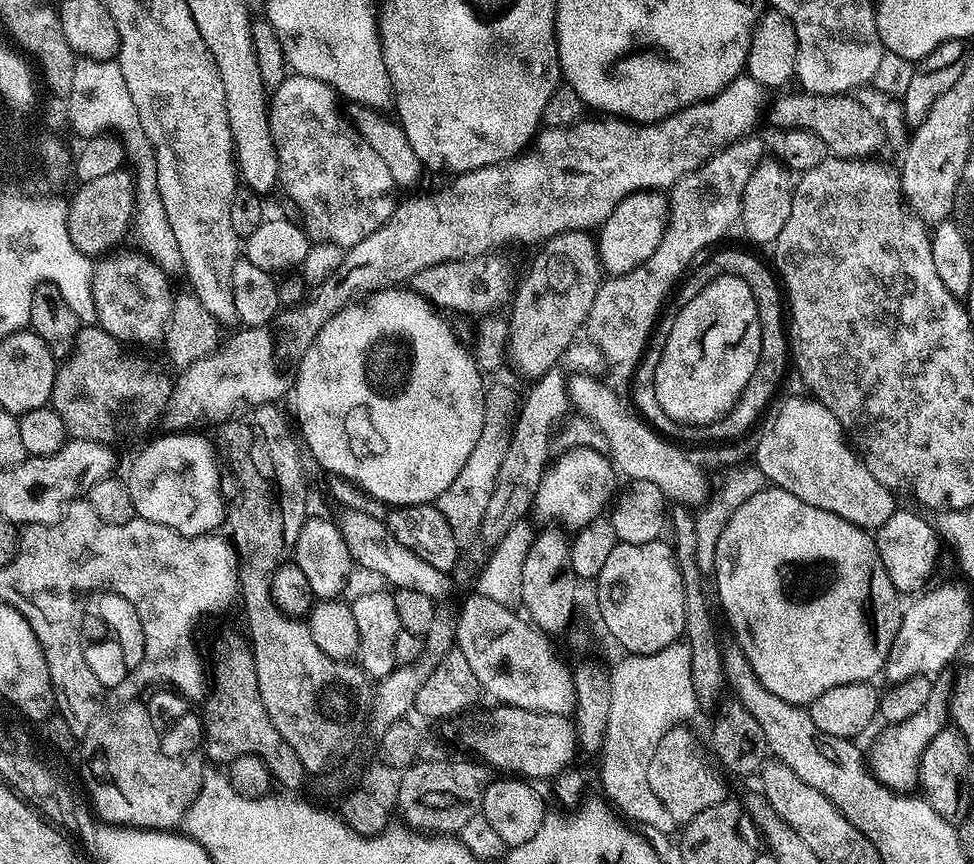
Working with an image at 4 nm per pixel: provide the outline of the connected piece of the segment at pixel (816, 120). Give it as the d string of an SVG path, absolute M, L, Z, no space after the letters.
M796 90L793 96L782 101L772 114L773 129L801 128L816 132L826 142L829 153L842 160L872 158L880 147L884 148L885 134L879 115L856 101L852 94L839 96L814 96L811 92Z

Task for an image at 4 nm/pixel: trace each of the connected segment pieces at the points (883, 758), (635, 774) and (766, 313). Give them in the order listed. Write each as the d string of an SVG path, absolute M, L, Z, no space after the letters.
M933 691L931 698L926 702L926 706L922 706L922 710L918 710L918 714L914 714L914 718L906 718L897 724L889 724L883 730L884 733L877 738L872 744L872 753L867 753L866 764L870 769L876 781L886 787L892 789L893 792L908 794L917 787L920 779L920 759L926 750L926 746L930 742L930 738L934 738L934 734L938 734L941 728L945 727L950 720L950 696L947 691Z
M677 642L658 650L654 654L637 656L635 654L621 655L621 660L616 665L611 665L610 673L610 710L608 724L611 732L602 747L600 756L600 784L608 794L607 799L611 805L629 821L636 821L645 829L653 833L675 833L678 824L673 815L659 802L653 788L649 785L650 758L654 756L654 750L658 742L672 728L683 725L684 720L691 718L698 712L696 695L694 694L694 682L690 682L690 650L687 643Z
M728 248L725 252L713 251L708 261L697 267L696 285L702 289L715 280L718 276L737 276L750 286L750 294L754 294L754 302L758 306L758 318L760 319L760 357L758 366L754 366L754 374L750 374L750 382L746 386L764 386L762 392L756 392L756 388L745 390L742 397L743 403L770 402L770 397L780 388L784 380L784 371L790 368L790 336L786 331L786 300L782 295L782 284L777 273L757 253L743 252L740 248Z

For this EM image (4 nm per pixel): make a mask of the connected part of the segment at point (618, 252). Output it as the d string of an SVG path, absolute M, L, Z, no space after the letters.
M663 191L635 192L604 219L598 229L598 247L603 271L612 276L621 276L646 262L668 225L668 196Z

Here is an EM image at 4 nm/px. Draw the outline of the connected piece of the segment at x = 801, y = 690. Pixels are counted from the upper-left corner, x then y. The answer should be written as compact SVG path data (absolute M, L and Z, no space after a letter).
M768 486L763 492L756 493L748 501L734 510L721 537L717 539L714 573L716 572L716 596L728 615L728 624L736 635L735 643L750 658L750 666L754 666L754 674L770 690L770 694L778 694L791 704L807 706L818 694L830 690L830 686L846 686L850 682L872 682L881 675L884 659L888 656L890 646L898 634L898 626L902 615L902 604L896 601L897 585L890 582L886 570L882 566L882 558L876 549L876 541L865 529L846 522L846 518L838 518L838 514L830 514L830 510L818 510L818 506L810 506L802 502L802 498L794 498L786 490L778 486Z

